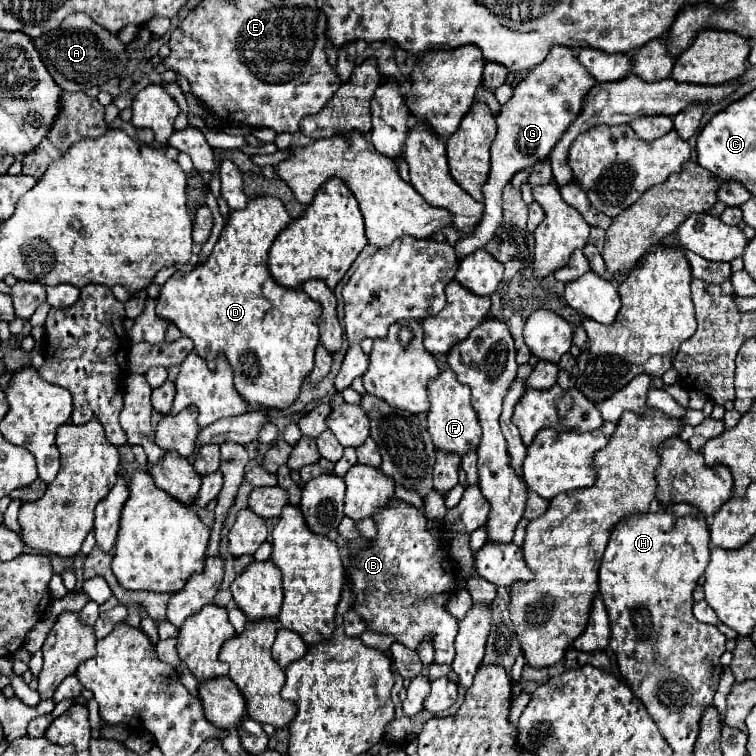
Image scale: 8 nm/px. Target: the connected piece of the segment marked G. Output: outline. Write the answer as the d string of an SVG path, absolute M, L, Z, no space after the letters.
M555 45L551 47L547 59L539 63L539 67L533 67L527 77L513 89L511 99L501 107L501 113L497 115L497 135L491 145L491 171L487 183L483 185L483 217L471 233L461 233L459 241L455 243L455 253L459 259L465 259L477 249L483 249L495 237L495 229L499 229L503 223L503 187L507 187L517 171L531 167L535 161L541 161L551 153L575 115L579 115L583 95L593 85L595 79L591 79L585 67L577 61L575 51L563 45Z

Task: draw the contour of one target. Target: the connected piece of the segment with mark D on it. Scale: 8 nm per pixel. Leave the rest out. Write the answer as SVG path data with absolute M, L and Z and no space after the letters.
M269 195L249 199L245 209L229 213L209 259L189 273L171 275L157 297L159 315L175 323L183 335L193 339L197 355L201 355L209 363L215 361L215 355L219 351L227 355L235 373L235 387L253 409L257 409L259 405L269 409L289 407L297 399L305 375L309 375L313 369L313 353L319 343L317 321L323 307L311 301L309 295L301 289L297 291L277 285L267 267L267 249L289 221L291 217L287 215L287 209L283 207L283 203L279 203L279 199Z

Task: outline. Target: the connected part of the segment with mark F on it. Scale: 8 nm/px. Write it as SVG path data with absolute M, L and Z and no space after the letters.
M445 365L441 369L441 373L435 379L431 379L429 401L431 401L431 409L429 409L429 415L427 415L427 429L433 437L435 447L441 449L441 451L459 453L459 455L465 455L467 451L477 449L479 437L481 437L481 427L479 427L479 421L477 421L475 409L471 407L469 387L455 379L455 373L451 371L449 365Z

